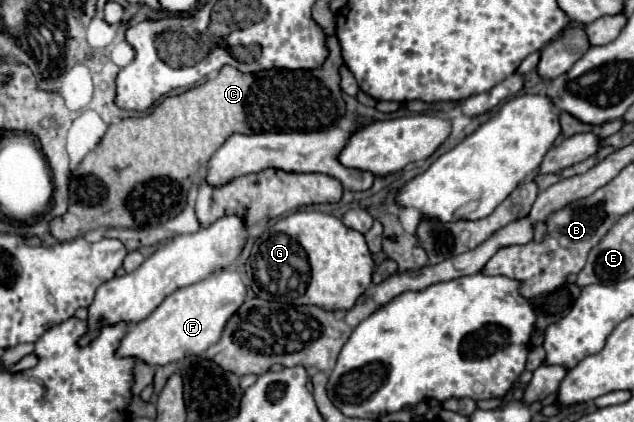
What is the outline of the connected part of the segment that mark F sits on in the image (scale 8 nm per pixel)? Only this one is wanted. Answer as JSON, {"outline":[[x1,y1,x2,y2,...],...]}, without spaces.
{"outline":[[222,270,192,286,184,286,170,294,144,322,128,328,116,356,138,358,148,366,166,366,170,362,182,362,186,356,200,356,218,342,226,320,240,308,244,296,246,288,236,270]]}

